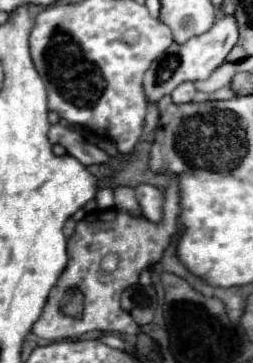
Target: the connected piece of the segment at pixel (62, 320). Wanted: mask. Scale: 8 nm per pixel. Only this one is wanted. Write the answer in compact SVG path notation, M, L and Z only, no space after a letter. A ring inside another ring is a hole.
M177 179L171 181L169 199L165 199L165 201L167 203L165 203L163 219L159 223L151 223L145 217L133 217L131 213L121 211L121 209L93 211L77 223L77 231L75 231L77 237L71 239L71 243L69 243L71 253L69 253L67 267L61 273L61 277L57 279L55 287L51 289L39 321L33 325L33 333L37 337L57 341L57 339L73 339L73 337L79 337L89 331L111 331L111 333L129 333L129 335L137 333L139 325L133 321L133 317L129 313L125 313L121 309L121 293L127 287L131 287L133 283L137 283L139 273L143 269L155 265L161 259L163 251L169 245L171 235L177 229L175 227L175 221L179 215ZM79 235L89 235L89 237L79 239ZM109 253L115 253L119 257L119 265L113 273L103 275L99 271L99 263ZM69 289L79 289L83 293L83 313L79 317L69 317L69 315L63 315L63 311L61 311L63 295Z

